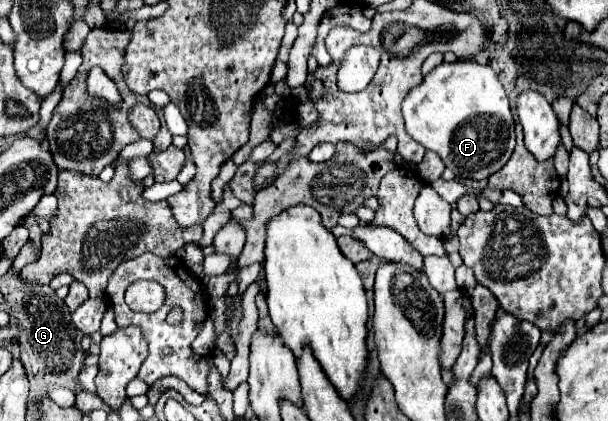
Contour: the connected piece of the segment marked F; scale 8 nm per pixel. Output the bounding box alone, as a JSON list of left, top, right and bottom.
[402,60,516,180]

